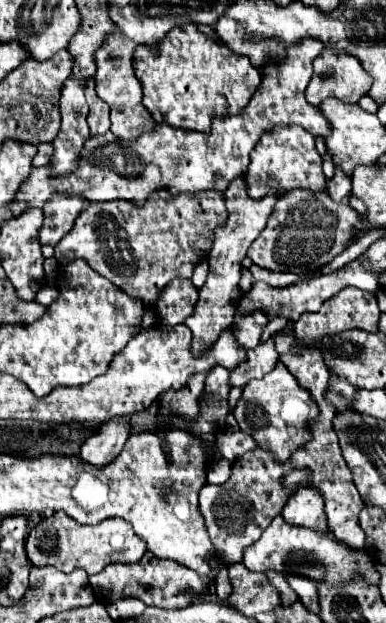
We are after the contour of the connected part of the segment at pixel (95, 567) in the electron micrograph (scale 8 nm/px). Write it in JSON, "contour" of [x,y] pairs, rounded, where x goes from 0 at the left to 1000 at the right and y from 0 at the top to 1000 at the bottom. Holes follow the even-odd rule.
{"contour":[[[140,828],[135,835],[114,835],[104,844],[93,844],[67,867],[67,892],[88,909],[145,909],[161,918],[212,912],[228,921],[254,921],[290,902],[358,902],[373,886],[373,867],[352,860],[342,844],[316,831],[280,831],[249,844],[212,844],[181,828],[176,838]],[[119,844],[135,844],[135,857],[114,854]]]}

